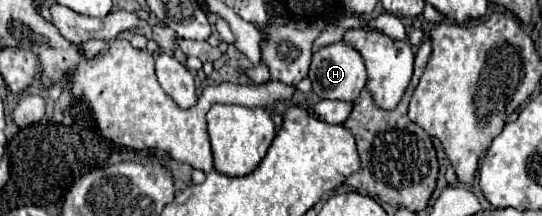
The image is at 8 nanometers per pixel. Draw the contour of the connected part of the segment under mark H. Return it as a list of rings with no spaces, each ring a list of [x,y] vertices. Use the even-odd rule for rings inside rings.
[[[339,41],[335,45],[327,45],[327,47],[319,49],[317,53],[313,53],[313,61],[311,61],[311,69],[309,69],[309,79],[313,83],[313,91],[321,99],[349,101],[351,103],[351,101],[357,99],[357,95],[365,87],[367,73],[365,73],[365,65],[361,61],[361,55],[355,49],[349,49],[343,41]]]

